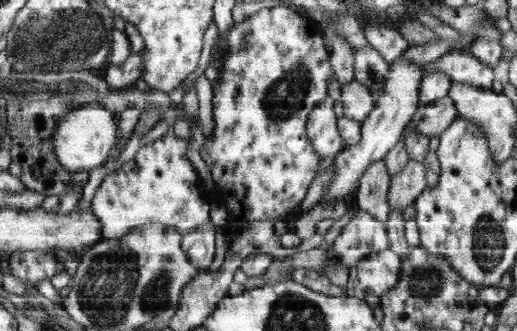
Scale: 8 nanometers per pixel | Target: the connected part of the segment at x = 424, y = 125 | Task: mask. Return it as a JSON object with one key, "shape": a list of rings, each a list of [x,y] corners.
{"shape":[[[448,95],[425,106],[420,106],[413,121],[419,132],[433,137],[440,136],[459,118],[460,113],[455,100]]]}

